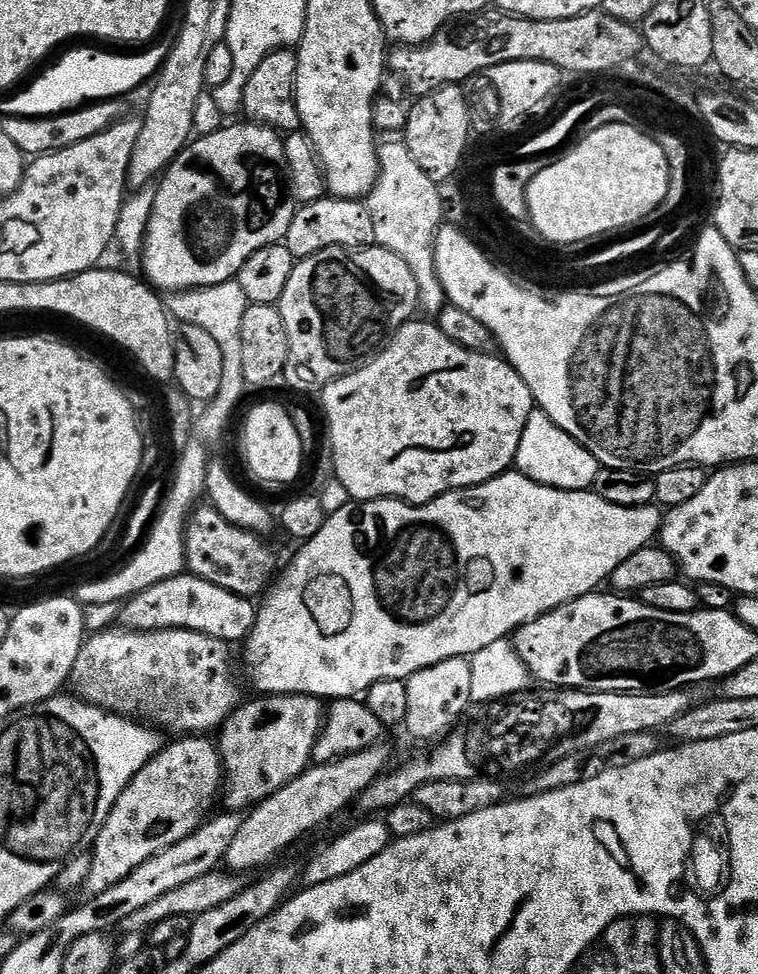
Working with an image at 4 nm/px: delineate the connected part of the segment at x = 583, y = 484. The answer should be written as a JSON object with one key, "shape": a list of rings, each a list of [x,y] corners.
{"shape":[[[539,410],[532,411],[526,422],[526,430],[522,430],[522,442],[518,442],[518,454],[514,468],[515,471],[521,472],[526,478],[530,478],[542,486],[550,486],[567,492],[589,491],[601,470],[600,463],[594,458],[594,454],[590,454],[590,450],[586,450],[586,446],[582,446],[574,438],[570,438],[570,434],[566,434],[566,430],[559,428],[546,413]]]}

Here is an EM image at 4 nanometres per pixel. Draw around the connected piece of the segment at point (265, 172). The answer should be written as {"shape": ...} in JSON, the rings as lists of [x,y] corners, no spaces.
{"shape":[[[229,123],[214,134],[196,136],[159,177],[160,185],[154,188],[156,197],[150,210],[142,253],[143,279],[157,293],[175,294],[190,288],[224,284],[238,275],[250,254],[281,243],[290,230],[298,205],[292,198],[292,185],[284,167],[281,133],[265,124],[243,123]]]}

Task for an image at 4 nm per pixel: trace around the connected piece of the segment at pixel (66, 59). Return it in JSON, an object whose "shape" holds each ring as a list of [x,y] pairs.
{"shape":[[[76,48],[68,52],[53,68],[48,68],[25,92],[17,94],[13,100],[4,104],[8,116],[59,116],[61,112],[70,112],[73,108],[93,102],[108,102],[113,98],[124,98],[127,92],[132,92],[143,80],[151,81],[160,71],[164,63],[165,49],[152,48],[149,52],[140,52],[137,56],[115,56],[112,52],[95,52],[92,48]]]}

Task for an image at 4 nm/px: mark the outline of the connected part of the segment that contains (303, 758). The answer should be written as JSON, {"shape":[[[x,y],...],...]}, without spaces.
{"shape":[[[268,694],[263,698],[256,698],[260,700],[252,700],[249,702],[241,703],[240,707],[224,721],[222,727],[219,729],[218,735],[218,751],[220,754],[220,763],[224,769],[224,779],[222,781],[222,804],[228,810],[248,810],[253,806],[266,799],[268,796],[278,791],[282,786],[286,786],[294,778],[298,778],[304,772],[304,769],[312,764],[312,751],[314,750],[314,742],[320,733],[320,726],[324,723],[325,709],[322,707],[321,701],[315,696],[297,696],[295,694]]]}

